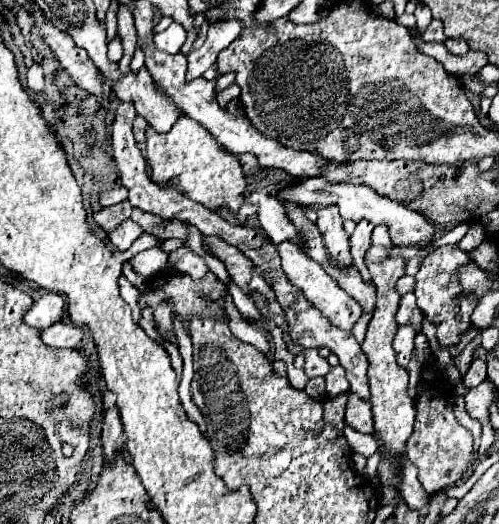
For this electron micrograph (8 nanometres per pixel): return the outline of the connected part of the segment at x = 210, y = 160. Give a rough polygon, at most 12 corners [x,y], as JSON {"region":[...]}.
{"region":[[200,123],[146,127],[152,179],[208,209],[240,207],[236,155]]}

